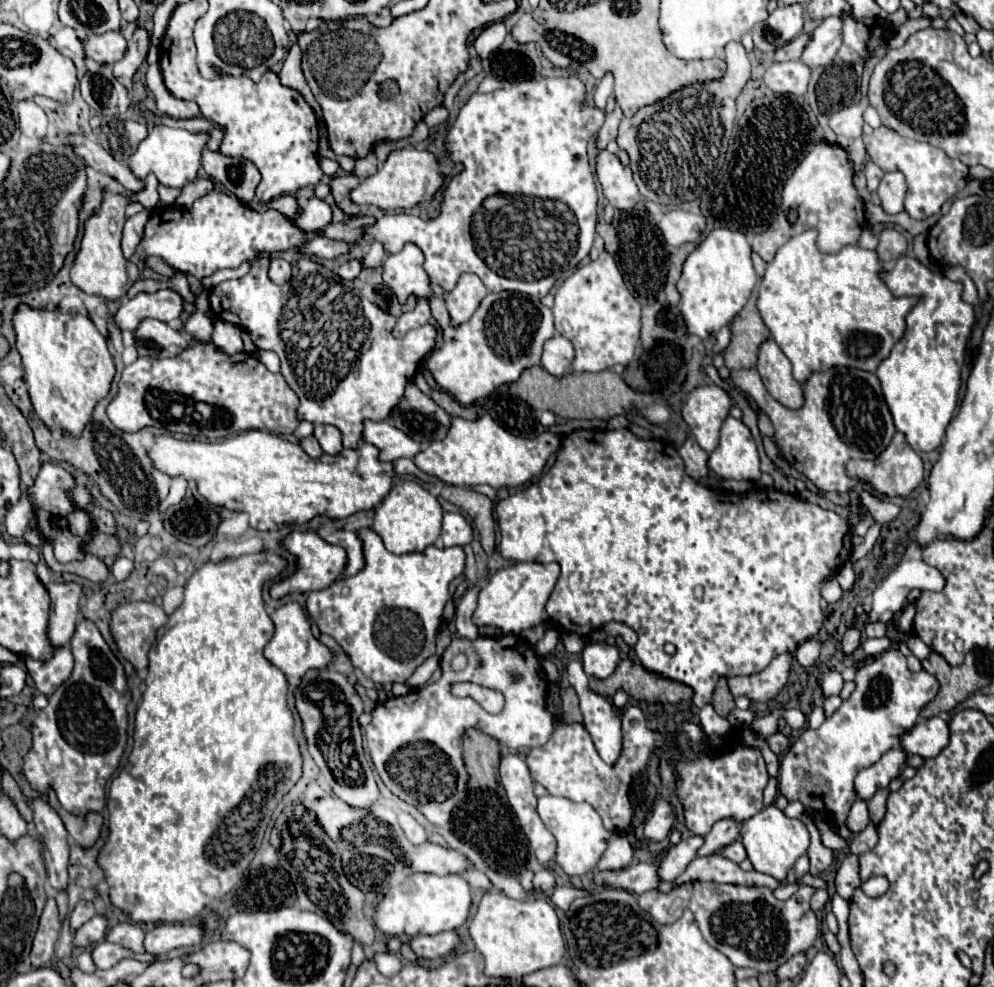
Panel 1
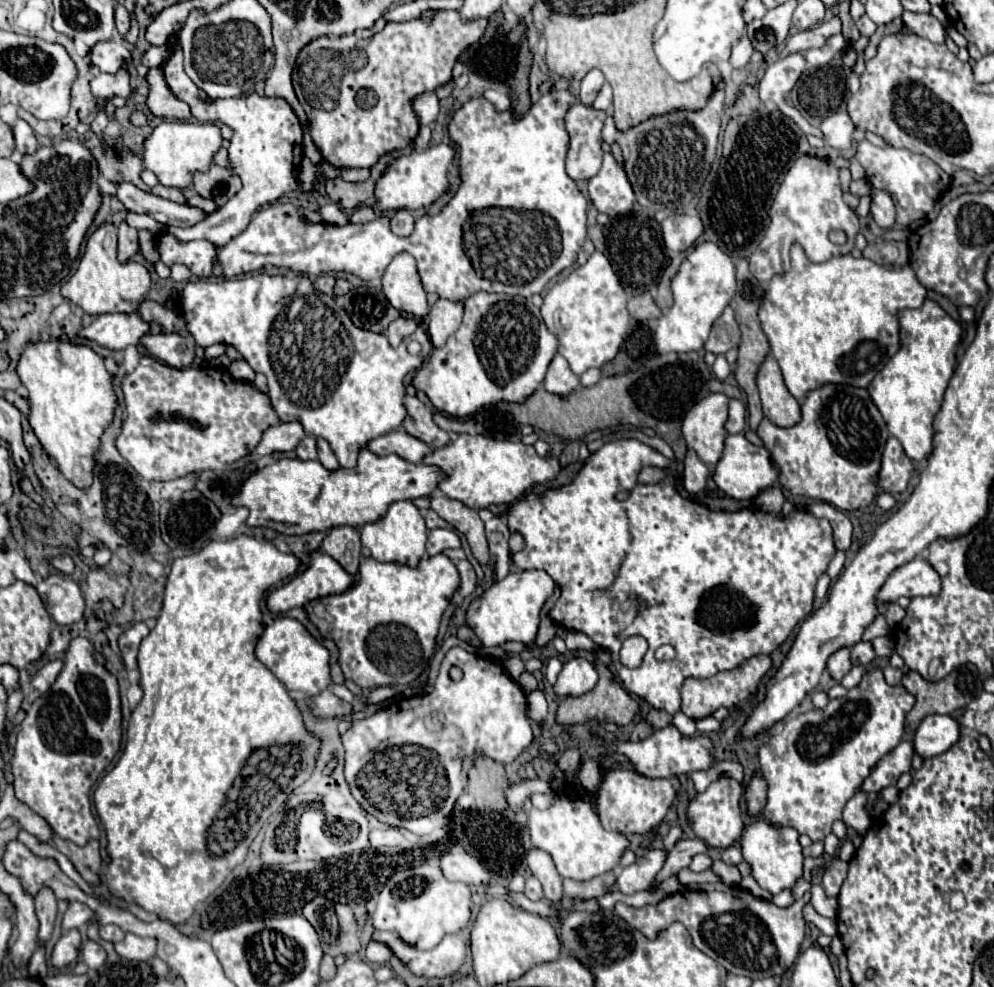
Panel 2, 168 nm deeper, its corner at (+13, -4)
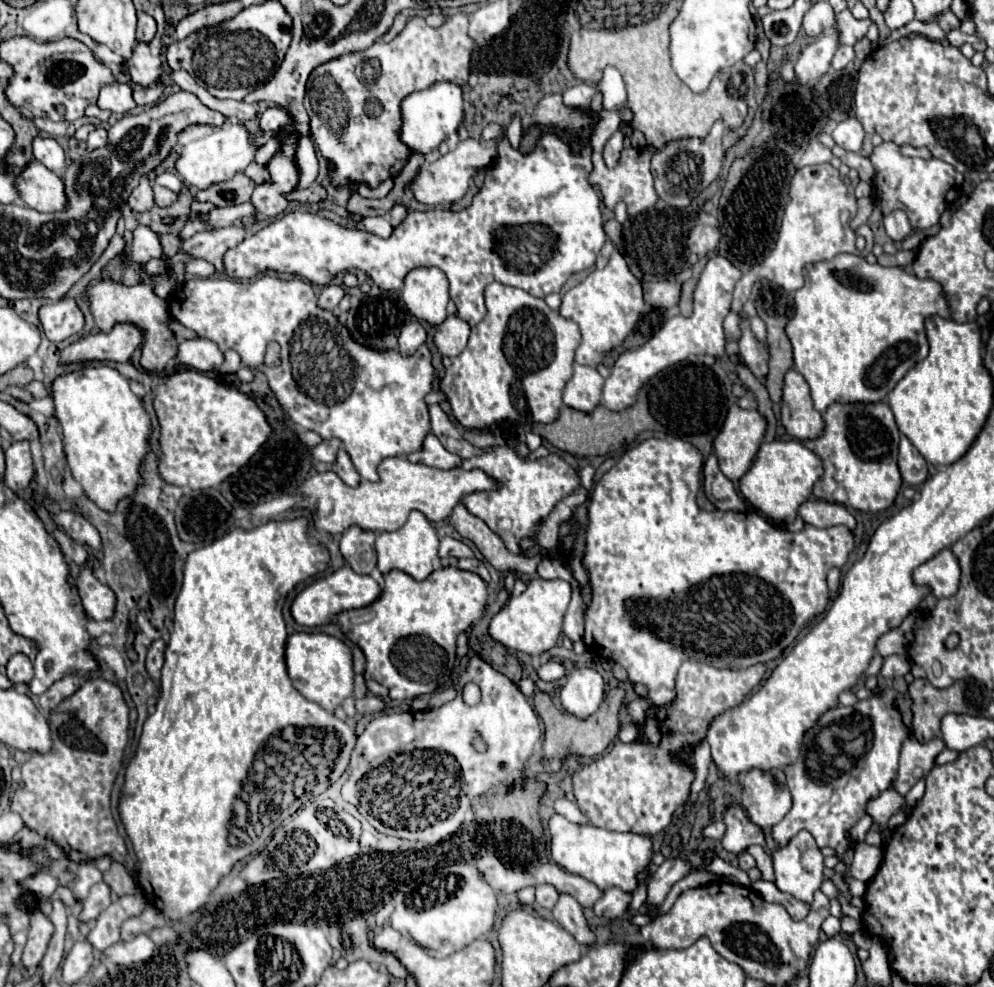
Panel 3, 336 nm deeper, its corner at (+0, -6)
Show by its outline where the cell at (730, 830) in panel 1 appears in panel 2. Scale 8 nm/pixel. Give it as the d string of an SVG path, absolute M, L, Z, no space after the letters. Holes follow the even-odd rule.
M693 838L693 840L679 840L667 854L667 862L663 864L663 870L657 874L657 882L669 878L671 874L679 872L681 868L687 868L693 860L695 854L701 854L701 852L707 852L707 844L699 838Z

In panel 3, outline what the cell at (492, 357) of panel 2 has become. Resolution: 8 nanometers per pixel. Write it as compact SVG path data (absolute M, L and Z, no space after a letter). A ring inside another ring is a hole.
M500 282L488 284L486 310L486 318L472 328L464 352L456 358L444 358L446 376L440 382L440 390L446 394L454 416L464 428L476 430L484 430L500 420L512 420L522 426L554 422L562 406L564 386L572 378L574 350L580 344L578 324L548 308L542 298Z

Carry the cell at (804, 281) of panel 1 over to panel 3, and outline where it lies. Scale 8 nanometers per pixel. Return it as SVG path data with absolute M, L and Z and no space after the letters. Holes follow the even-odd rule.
M838 254L832 260L808 264L804 268L806 284L796 290L796 314L788 322L788 338L794 348L794 366L810 386L814 408L824 414L834 402L882 402L900 378L928 356L924 320L930 316L952 318L944 288L936 280L920 280L904 268L884 268L868 264L856 254Z

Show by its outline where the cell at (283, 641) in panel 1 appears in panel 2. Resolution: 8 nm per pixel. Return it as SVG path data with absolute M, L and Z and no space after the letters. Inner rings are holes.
M275 618L261 634L255 648L255 656L283 682L287 690L299 690L311 696L319 694L319 690L325 690L331 682L327 648L321 646L321 642L317 642L315 638L311 638L311 634L295 618Z

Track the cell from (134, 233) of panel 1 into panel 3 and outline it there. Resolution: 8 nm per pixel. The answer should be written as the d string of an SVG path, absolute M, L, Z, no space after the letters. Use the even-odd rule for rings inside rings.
M138 226L134 230L134 242L132 242L132 260L136 264L146 264L152 258L162 256L160 238L156 232L152 232L148 226Z

